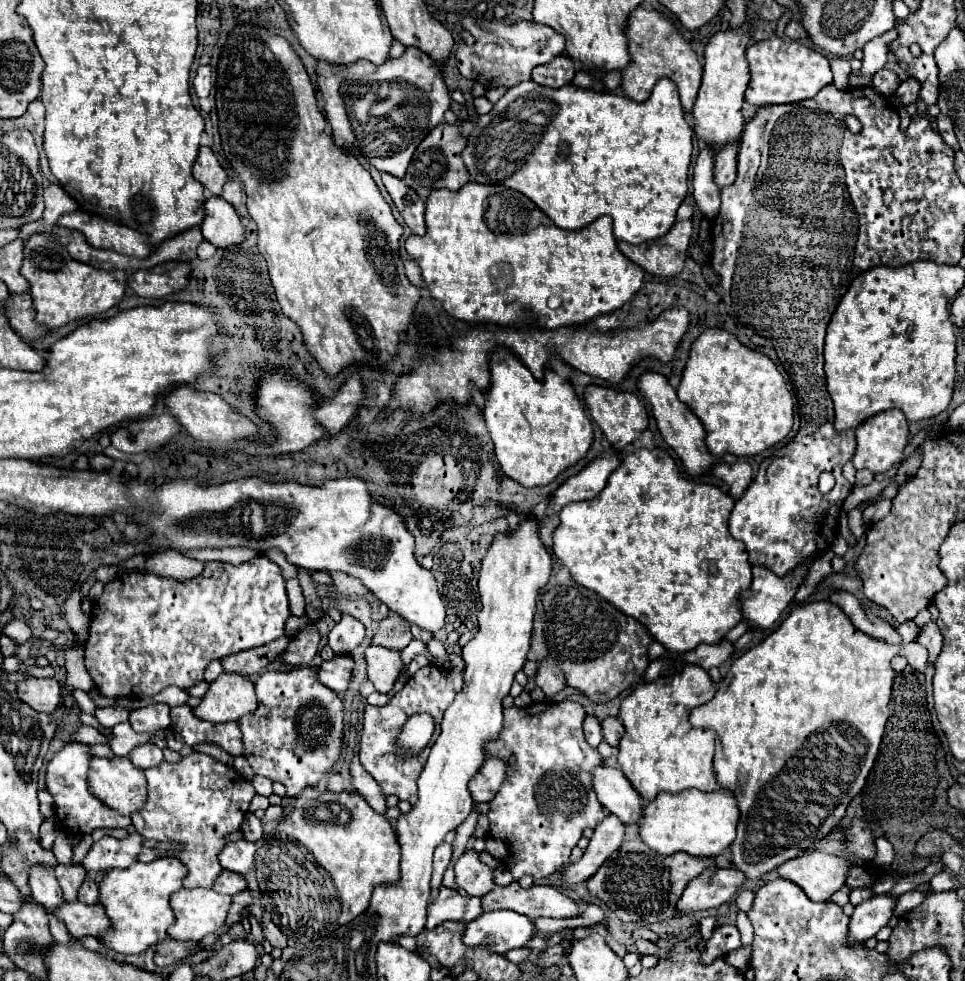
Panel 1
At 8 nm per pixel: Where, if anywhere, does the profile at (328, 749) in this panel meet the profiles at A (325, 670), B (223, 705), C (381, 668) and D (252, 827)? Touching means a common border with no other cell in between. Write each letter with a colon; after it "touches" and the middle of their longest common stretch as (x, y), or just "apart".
A: touches (325, 686)
B: touches (256, 701)
C: apart
D: apart

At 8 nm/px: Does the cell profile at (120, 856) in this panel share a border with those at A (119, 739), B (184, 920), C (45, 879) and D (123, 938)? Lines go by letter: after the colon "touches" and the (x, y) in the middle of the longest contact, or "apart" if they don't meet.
A: apart
B: apart
C: apart
D: touches (118, 868)

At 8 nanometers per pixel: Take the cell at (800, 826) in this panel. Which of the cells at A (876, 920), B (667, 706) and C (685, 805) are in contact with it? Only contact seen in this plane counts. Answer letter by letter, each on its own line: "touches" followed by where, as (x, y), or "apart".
A: apart
B: touches (701, 705)
C: touches (737, 810)

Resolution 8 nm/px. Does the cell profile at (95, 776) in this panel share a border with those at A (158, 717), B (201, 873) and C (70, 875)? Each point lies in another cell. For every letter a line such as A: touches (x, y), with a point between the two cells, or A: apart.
A: apart
B: touches (145, 790)
C: apart

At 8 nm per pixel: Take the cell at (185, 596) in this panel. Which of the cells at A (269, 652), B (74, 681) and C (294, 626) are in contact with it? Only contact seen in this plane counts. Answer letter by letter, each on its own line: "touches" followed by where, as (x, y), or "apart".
A: touches (252, 647)
B: touches (86, 667)
C: touches (285, 624)

